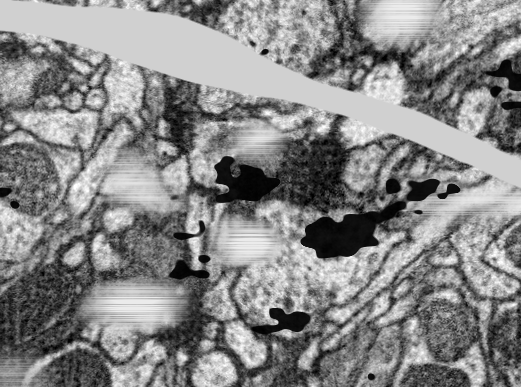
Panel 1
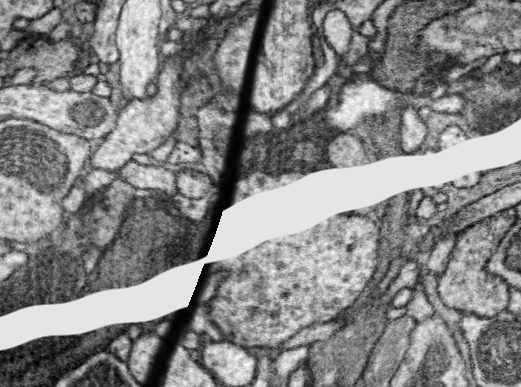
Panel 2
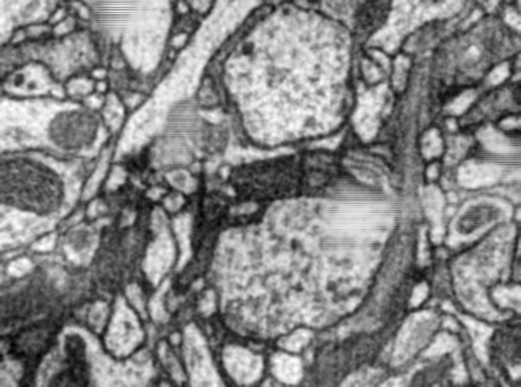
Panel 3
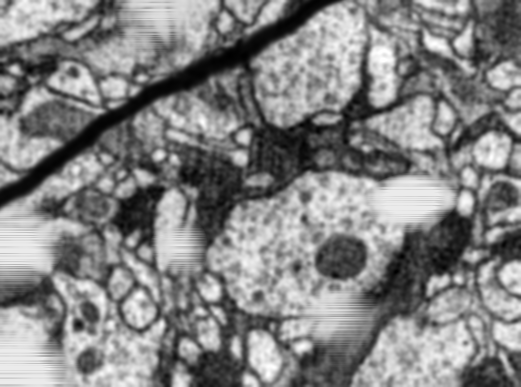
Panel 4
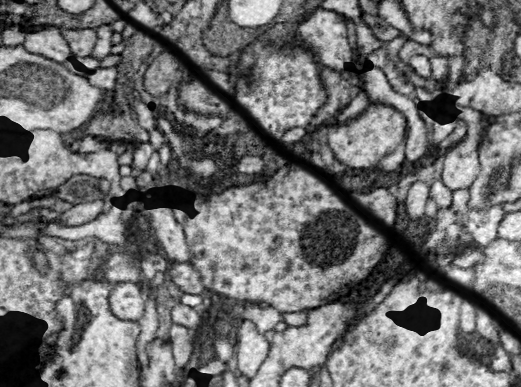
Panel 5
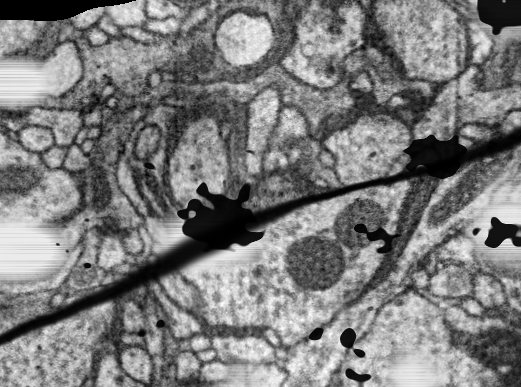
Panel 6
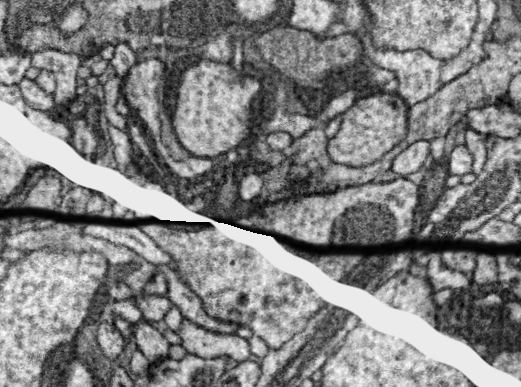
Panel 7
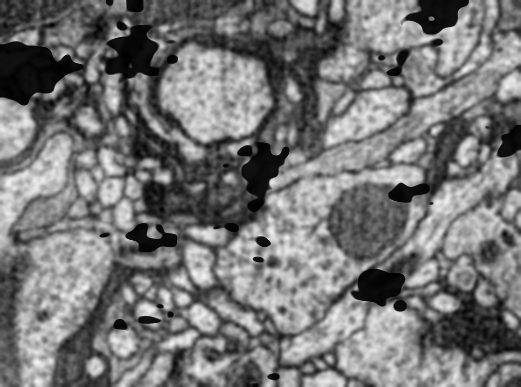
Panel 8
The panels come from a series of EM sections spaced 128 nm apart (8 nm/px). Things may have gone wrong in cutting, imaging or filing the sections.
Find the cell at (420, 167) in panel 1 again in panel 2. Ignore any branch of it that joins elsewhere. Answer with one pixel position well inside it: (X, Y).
(413, 129)

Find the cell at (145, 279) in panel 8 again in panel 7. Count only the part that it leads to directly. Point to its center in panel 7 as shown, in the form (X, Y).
(120, 291)

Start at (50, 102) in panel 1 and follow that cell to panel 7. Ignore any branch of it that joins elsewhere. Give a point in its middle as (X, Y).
(46, 80)

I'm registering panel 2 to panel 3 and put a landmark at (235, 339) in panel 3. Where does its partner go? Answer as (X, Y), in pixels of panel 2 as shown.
(218, 344)

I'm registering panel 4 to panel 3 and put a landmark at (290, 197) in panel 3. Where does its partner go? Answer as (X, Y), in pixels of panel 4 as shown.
(307, 173)

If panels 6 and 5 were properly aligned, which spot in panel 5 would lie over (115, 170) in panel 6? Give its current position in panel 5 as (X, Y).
(125, 85)

